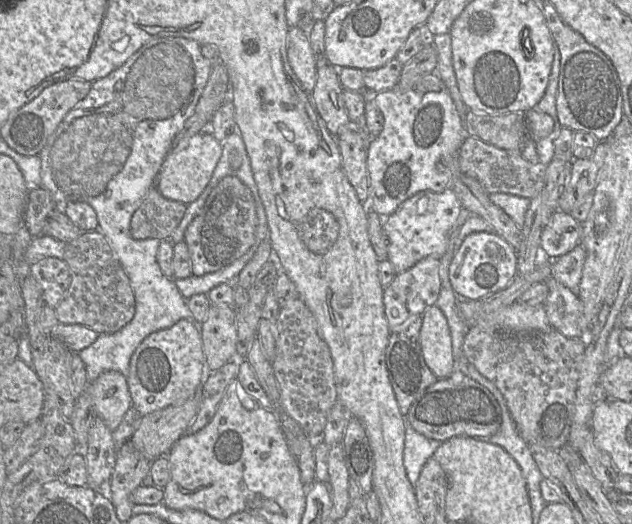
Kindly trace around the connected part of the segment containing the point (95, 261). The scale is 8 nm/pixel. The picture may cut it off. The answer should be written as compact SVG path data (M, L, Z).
M100 230L84 232L65 243L63 260L69 266L71 282L63 299L54 308L60 323L80 324L98 334L112 334L132 320L135 296L130 279Z

